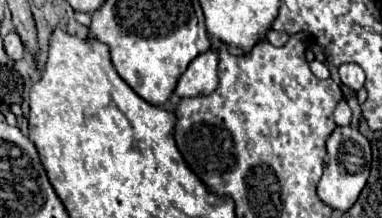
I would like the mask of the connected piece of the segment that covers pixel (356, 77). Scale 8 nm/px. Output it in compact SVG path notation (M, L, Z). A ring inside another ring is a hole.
M346 63L338 67L340 71L340 79L342 83L352 89L352 91L360 91L364 87L364 71L356 65L356 63Z

